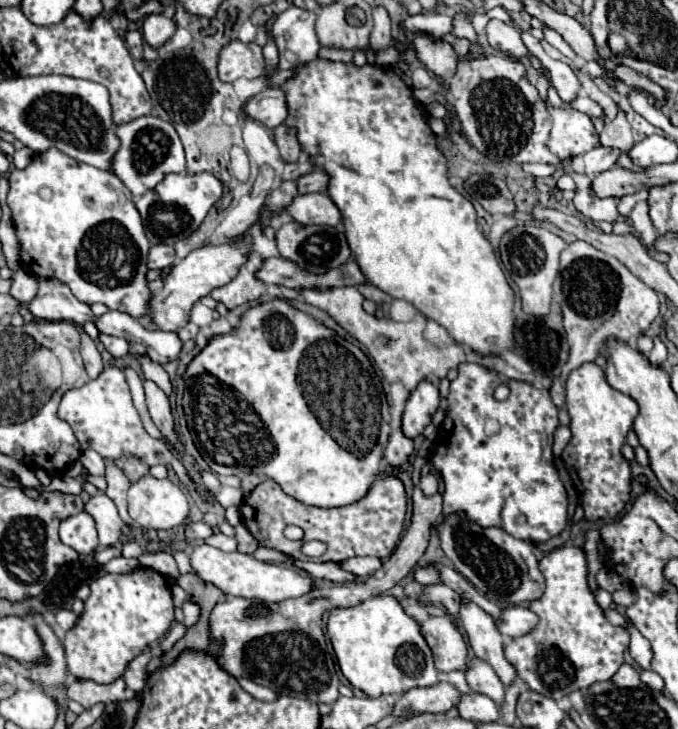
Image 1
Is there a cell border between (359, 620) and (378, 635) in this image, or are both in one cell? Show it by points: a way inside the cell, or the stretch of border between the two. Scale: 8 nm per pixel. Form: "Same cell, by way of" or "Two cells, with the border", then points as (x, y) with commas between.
Same cell, by way of (368, 632)

